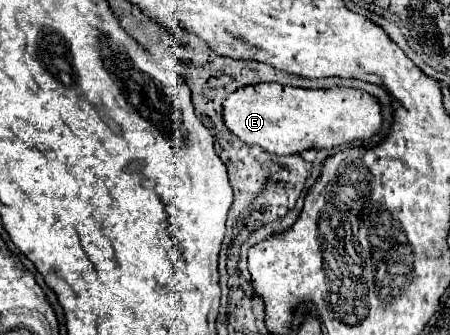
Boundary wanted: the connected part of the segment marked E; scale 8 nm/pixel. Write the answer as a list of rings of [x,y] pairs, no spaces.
[[[259,83],[231,93],[223,101],[225,125],[247,145],[259,145],[275,155],[299,155],[307,149],[331,149],[353,141],[369,141],[383,127],[377,97],[347,87],[301,89],[279,83]]]

